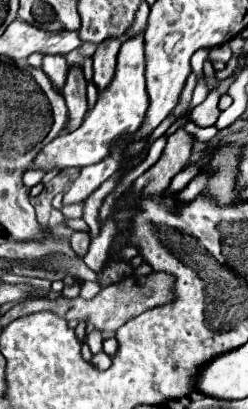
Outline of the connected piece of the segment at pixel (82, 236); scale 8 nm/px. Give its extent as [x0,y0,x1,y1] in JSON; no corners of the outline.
[70,231,90,255]

